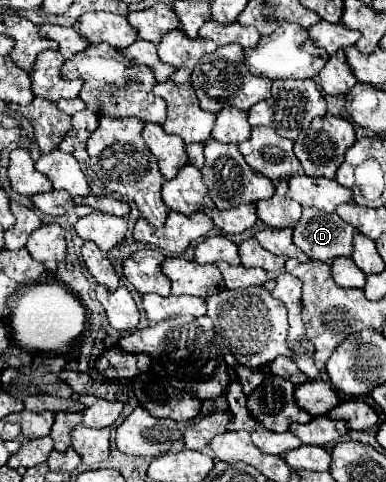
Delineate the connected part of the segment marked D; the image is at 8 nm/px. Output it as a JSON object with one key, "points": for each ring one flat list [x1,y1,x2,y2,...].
{"points":[[306,207,294,225,294,245,310,259,332,263,336,257,352,255,354,227,342,221,336,213]]}

